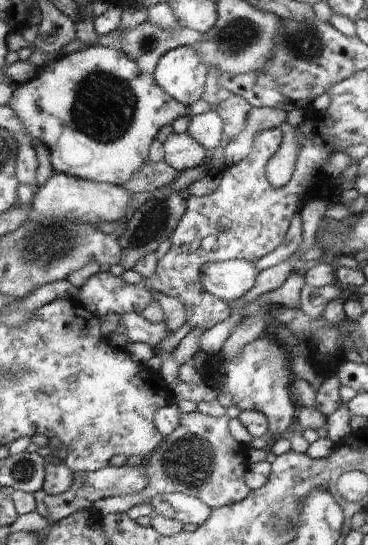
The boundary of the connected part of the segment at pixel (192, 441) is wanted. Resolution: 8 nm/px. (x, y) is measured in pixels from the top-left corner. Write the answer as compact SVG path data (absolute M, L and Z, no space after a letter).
M194 411L180 413L178 426L168 435L163 437L160 446L145 459L143 471L148 477L148 484L141 492L146 498L154 498L159 494L181 492L200 499L211 509L231 505L244 500L251 491L245 481L248 467L247 448L238 443L228 431L228 415L215 417Z

